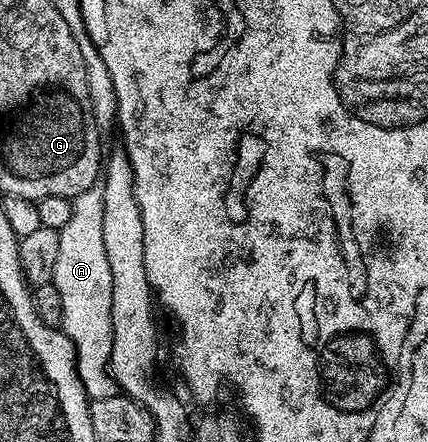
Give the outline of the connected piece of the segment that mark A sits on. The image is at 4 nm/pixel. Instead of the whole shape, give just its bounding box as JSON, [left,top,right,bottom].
[52,188,118,399]

